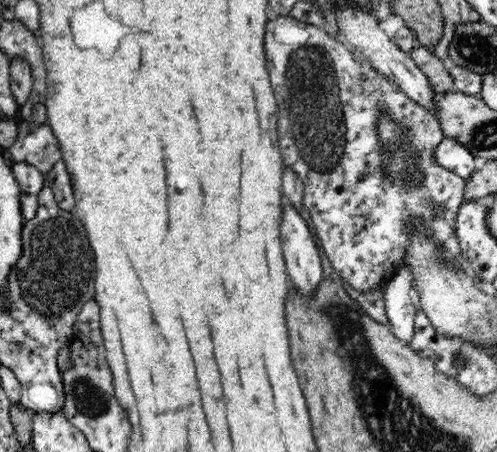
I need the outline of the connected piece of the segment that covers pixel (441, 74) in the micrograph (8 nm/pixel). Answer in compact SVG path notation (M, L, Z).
M422 46L412 49L409 55L416 63L416 66L427 76L436 94L441 95L454 89L447 60L438 58L430 48Z

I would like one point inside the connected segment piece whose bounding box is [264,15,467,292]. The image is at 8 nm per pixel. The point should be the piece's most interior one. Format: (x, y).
(328, 101)

